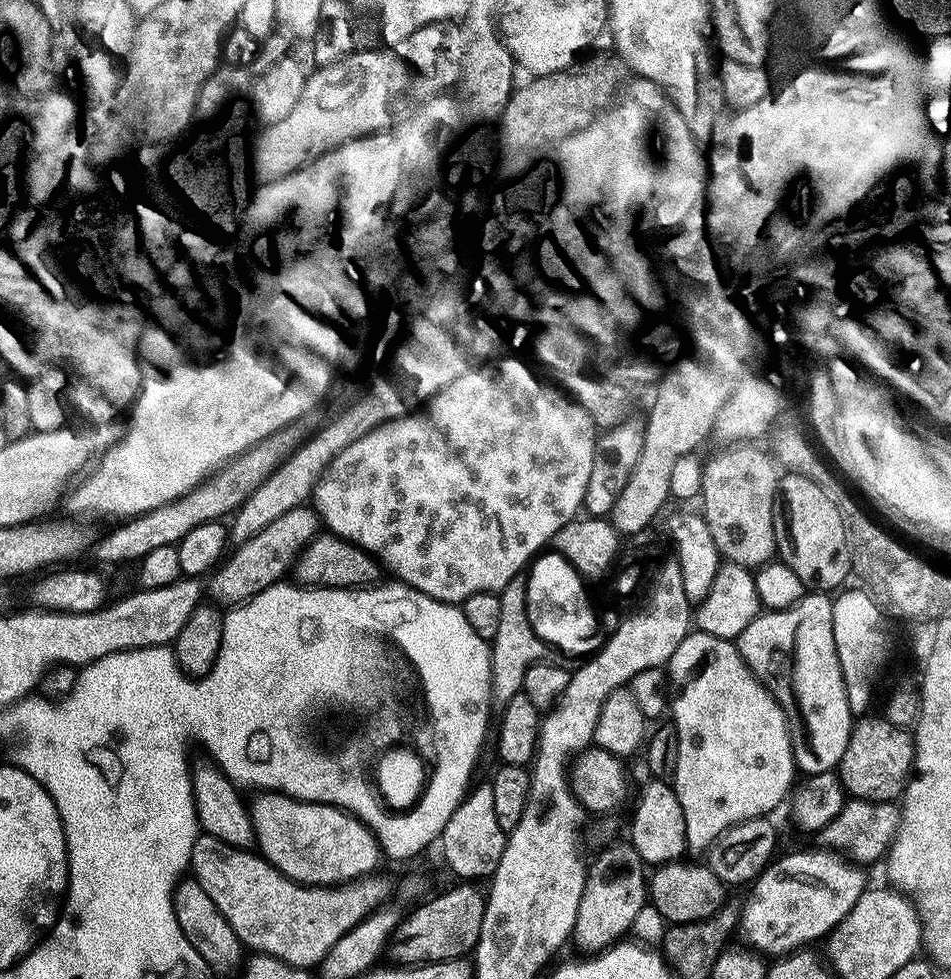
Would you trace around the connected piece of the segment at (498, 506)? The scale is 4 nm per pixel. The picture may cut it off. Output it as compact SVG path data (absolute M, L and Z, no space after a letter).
M499 360L462 374L462 378L450 382L450 386L446 386L427 401L423 410L408 414L412 416L400 416L397 420L388 420L385 424L377 423L372 426L364 437L351 442L350 446L330 462L318 478L310 497L316 515L331 535L340 536L359 548L365 548L387 571L389 568L404 583L401 585L435 600L442 600L446 604L459 605L466 598L470 598L470 594L479 592L499 593L500 588L506 587L520 571L523 573L537 553L551 545L558 530L562 530L562 526L566 526L571 520L577 519L584 503L586 482L590 482L590 466L594 466L598 429L592 423L590 414L586 414L580 403L555 383L552 385L539 380L522 361Z

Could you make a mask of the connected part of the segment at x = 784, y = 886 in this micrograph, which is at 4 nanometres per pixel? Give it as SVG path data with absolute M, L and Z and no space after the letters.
M814 846L805 852L792 852L789 856L782 856L773 859L752 881L747 889L748 901L745 899L740 909L738 932L739 935L744 935L743 943L768 958L788 956L791 952L807 949L815 940L823 941L828 933L836 929L838 922L846 918L846 914L854 908L854 902L858 902L858 898L866 890L865 869L835 851Z

